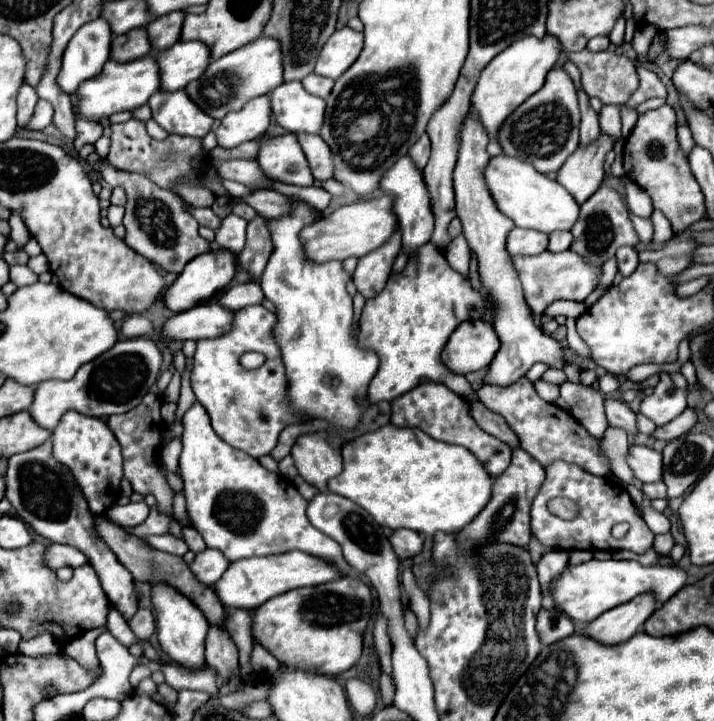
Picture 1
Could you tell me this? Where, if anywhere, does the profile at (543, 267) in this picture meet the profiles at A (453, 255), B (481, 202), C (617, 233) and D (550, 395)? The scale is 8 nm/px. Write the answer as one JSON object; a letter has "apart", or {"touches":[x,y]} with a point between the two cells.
{"A":"apart","B":{"touches":[520,286]},"C":{"touches":[583,259]},"D":"apart"}

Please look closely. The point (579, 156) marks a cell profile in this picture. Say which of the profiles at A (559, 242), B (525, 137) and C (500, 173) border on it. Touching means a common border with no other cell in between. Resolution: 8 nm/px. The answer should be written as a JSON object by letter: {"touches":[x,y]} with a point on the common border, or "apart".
{"A":"apart","B":{"touches":[567,159]},"C":{"touches":[567,191]}}

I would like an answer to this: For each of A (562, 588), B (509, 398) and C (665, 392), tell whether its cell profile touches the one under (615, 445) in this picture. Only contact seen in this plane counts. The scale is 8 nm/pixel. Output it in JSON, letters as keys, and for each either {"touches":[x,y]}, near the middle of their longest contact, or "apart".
{"A":"apart","B":{"touches":[606,456]},"C":"apart"}

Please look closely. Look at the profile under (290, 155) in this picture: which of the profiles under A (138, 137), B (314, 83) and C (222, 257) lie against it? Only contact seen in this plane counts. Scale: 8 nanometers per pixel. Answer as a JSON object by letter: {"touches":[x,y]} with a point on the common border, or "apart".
{"A":{"touches":[261,148]},"B":"apart","C":"apart"}

